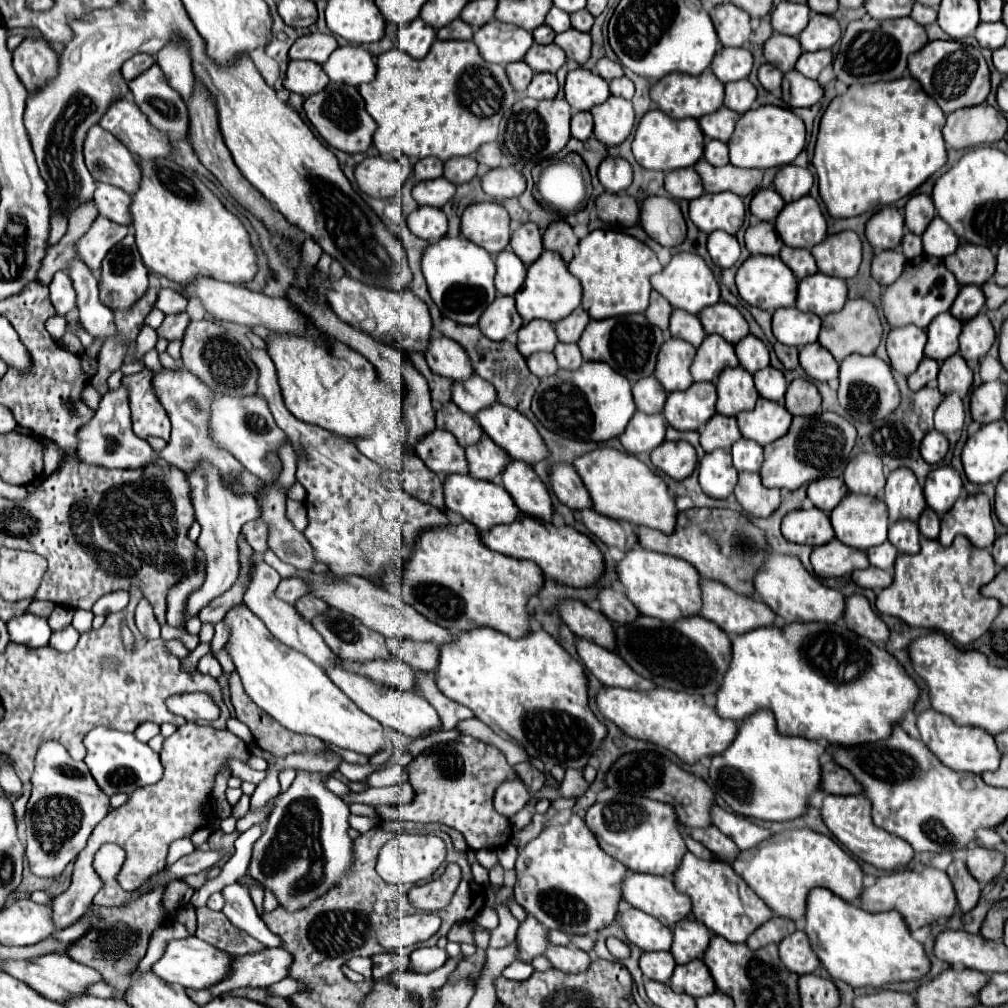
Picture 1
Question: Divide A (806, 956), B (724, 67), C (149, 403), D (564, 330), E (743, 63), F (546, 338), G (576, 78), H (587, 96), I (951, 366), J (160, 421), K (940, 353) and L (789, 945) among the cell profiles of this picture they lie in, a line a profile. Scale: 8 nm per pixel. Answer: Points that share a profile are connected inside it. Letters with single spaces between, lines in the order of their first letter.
A L
B E
C J
D
F
G H
I
K

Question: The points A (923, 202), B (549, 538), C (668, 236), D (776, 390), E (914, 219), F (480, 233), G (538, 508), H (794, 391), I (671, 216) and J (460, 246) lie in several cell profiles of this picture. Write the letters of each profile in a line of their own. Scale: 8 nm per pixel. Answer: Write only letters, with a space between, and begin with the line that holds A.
A E
B
C I
D
F
G
H
J

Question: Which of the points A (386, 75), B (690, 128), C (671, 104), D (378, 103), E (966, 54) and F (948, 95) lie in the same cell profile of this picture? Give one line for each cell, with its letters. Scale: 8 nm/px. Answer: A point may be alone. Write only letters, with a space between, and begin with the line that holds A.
A D
B
C
E F

